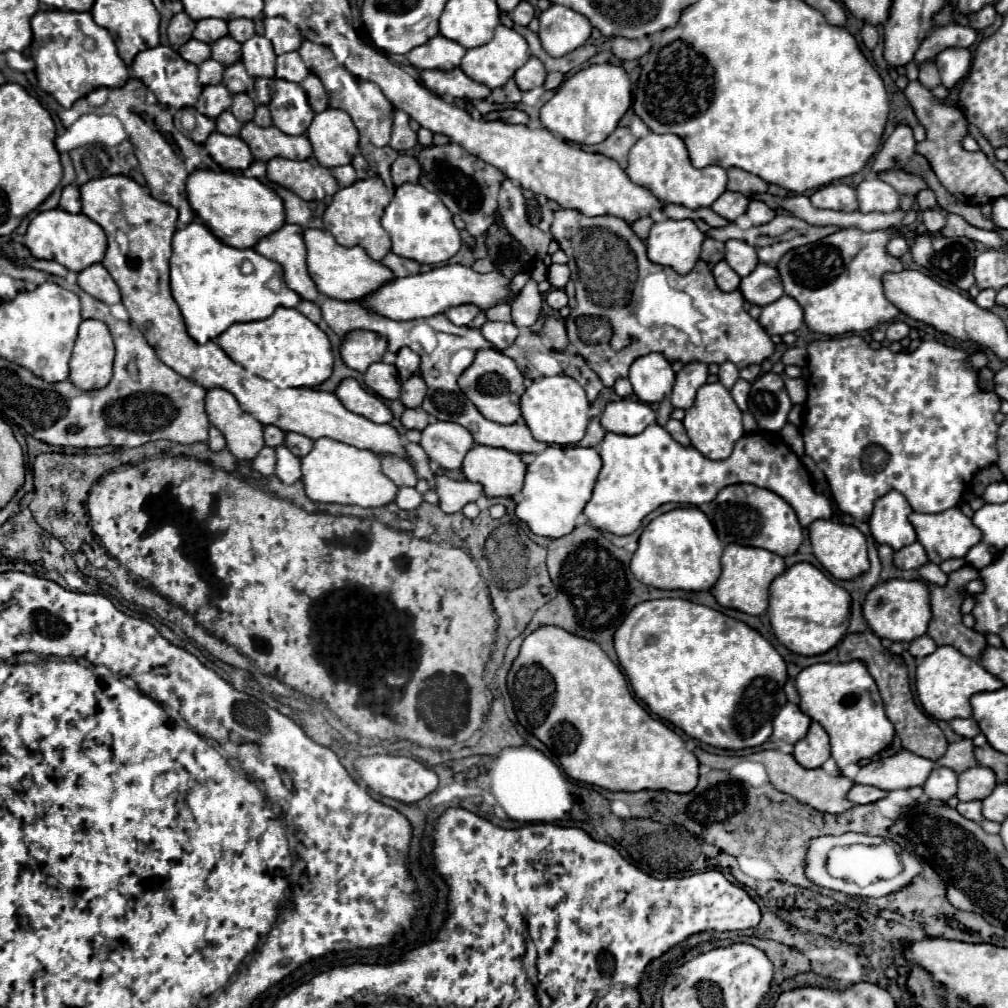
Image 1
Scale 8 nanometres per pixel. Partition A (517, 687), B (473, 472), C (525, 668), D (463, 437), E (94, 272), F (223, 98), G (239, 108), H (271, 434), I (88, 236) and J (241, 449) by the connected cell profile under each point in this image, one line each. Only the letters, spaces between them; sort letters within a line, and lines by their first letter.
A C
B
D
E
F
G
H
I
J

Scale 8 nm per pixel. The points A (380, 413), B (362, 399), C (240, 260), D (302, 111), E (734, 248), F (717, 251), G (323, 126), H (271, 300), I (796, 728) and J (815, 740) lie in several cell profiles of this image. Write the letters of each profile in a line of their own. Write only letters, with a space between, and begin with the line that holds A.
A B
C H
D
E
F
G
I
J

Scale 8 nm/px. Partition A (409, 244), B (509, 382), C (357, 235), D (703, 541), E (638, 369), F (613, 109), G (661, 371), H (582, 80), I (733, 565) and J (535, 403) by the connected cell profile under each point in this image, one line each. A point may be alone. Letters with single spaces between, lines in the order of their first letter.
A
B
C
D
E G
F H
I
J

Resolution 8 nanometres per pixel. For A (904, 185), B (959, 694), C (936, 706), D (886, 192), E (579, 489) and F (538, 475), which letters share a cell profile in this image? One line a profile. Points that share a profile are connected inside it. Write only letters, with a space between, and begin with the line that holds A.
A
B C
D
E F

